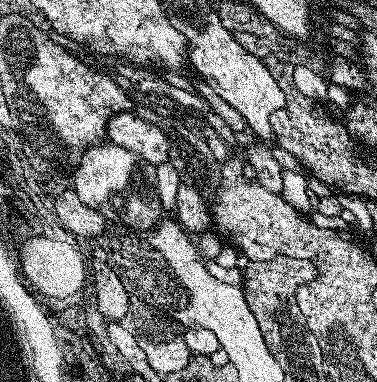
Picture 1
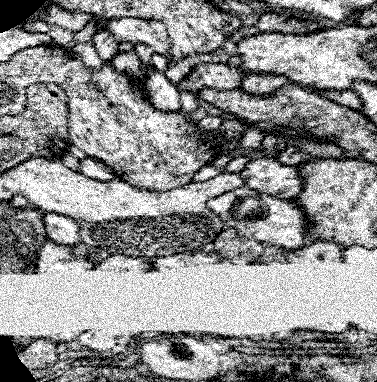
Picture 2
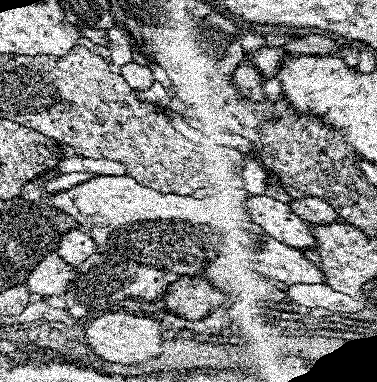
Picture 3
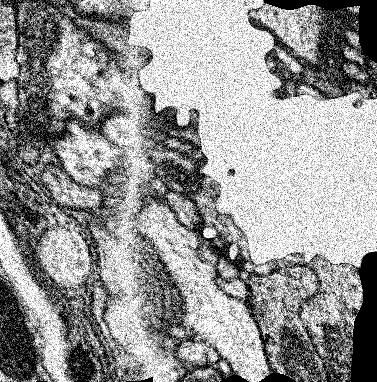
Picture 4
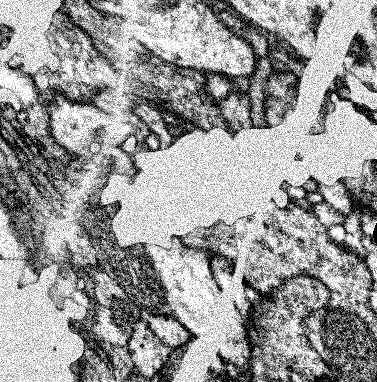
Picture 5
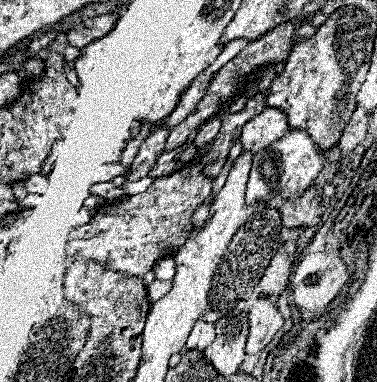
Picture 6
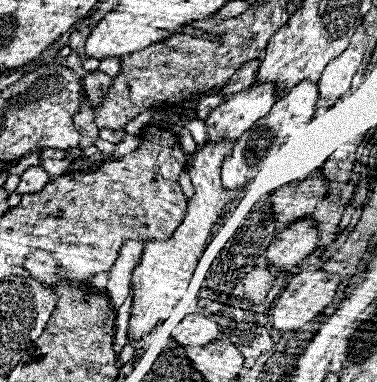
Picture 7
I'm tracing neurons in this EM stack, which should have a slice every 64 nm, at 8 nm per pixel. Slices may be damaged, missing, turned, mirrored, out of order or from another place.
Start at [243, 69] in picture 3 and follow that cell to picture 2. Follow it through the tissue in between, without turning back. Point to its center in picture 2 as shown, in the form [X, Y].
[220, 78]

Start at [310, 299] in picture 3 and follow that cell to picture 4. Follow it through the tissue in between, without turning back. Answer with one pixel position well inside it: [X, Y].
[2, 38]

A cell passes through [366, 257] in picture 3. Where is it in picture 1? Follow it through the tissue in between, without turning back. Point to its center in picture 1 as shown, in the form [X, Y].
[57, 106]

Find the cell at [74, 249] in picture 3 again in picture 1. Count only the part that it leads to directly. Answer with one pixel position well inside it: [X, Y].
[201, 342]

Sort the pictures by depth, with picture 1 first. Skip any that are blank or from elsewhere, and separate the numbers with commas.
1, 4, 6, 2, 5, 7, 3

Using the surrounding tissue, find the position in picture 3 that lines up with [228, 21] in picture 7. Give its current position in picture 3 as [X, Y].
[347, 169]

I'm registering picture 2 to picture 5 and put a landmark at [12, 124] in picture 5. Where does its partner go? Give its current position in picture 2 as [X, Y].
[338, 337]

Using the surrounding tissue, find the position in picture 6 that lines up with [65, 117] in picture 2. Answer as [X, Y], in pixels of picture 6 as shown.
[112, 275]

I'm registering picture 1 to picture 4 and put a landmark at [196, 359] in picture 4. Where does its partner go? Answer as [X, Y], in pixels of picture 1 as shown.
[198, 340]

